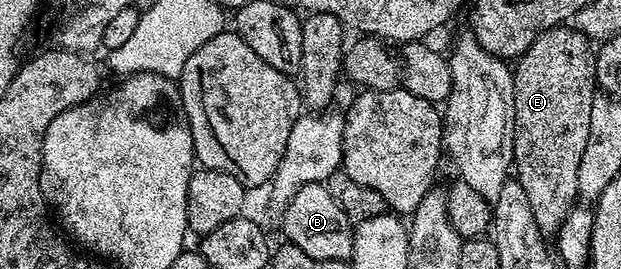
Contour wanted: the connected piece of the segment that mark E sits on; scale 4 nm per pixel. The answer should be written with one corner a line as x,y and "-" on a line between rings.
569,24
553,27
543,32
527,48
527,52
516,59
513,70
515,84
515,132
513,133
513,165
516,181
527,192
531,203
531,214
542,235
553,236
561,229
563,220
573,211
578,201
579,164
587,148
589,129
593,119
595,102
593,90
597,85
597,60
590,39

